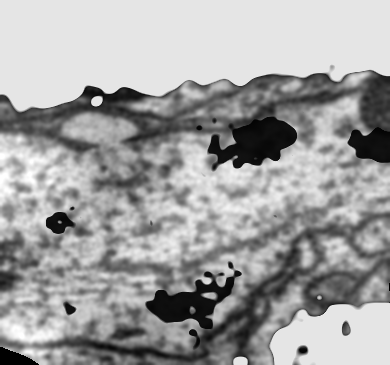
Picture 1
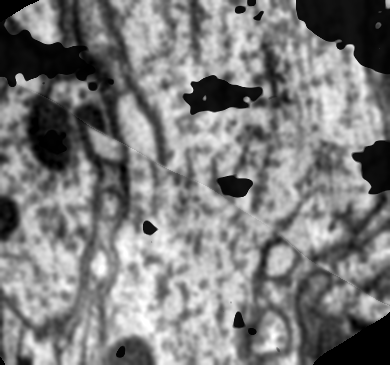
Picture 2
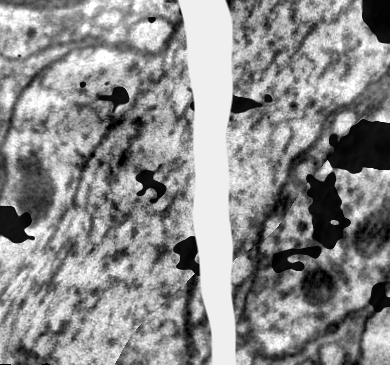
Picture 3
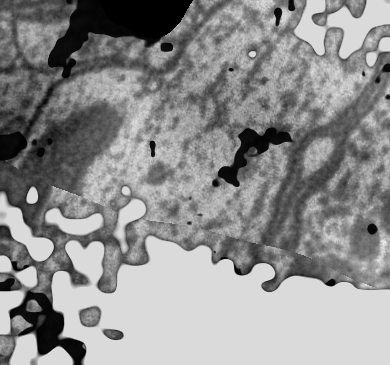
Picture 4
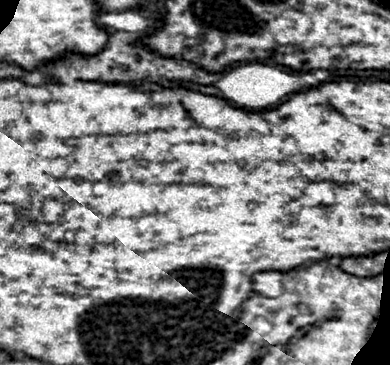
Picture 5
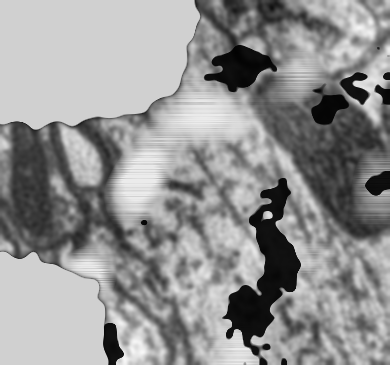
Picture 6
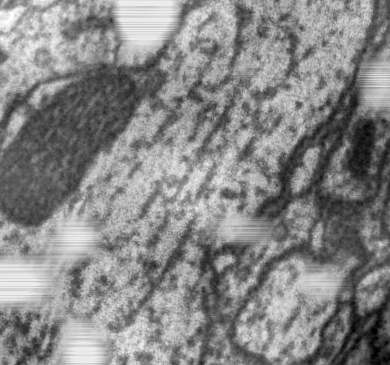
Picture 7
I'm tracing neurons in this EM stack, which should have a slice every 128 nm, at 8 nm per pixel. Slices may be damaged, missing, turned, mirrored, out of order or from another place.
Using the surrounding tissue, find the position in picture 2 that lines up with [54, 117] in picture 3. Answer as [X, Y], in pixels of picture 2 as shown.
[354, 167]

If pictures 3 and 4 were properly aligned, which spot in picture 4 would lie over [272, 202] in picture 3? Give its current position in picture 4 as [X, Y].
[251, 228]

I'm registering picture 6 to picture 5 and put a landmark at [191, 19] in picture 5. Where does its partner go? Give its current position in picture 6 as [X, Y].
[56, 243]

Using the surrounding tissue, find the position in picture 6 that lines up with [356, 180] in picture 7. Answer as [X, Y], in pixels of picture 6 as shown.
[33, 180]

